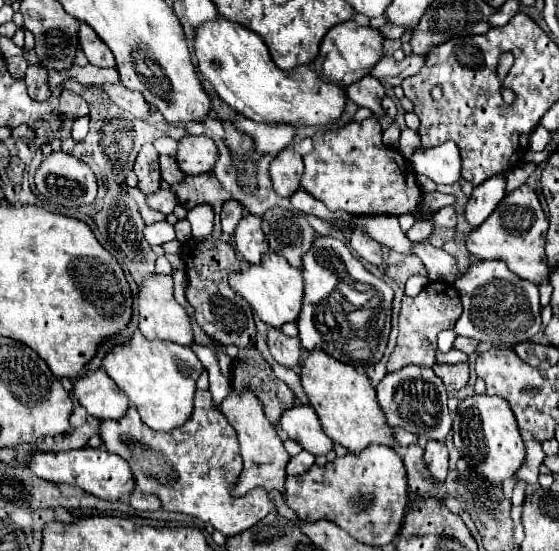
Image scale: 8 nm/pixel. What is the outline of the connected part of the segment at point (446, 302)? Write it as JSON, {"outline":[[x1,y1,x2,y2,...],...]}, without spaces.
{"outline":[[429,282,415,298,405,296,401,314,399,314,399,338,389,362,387,372,395,372,407,364,417,366,433,366,435,350,437,350,437,334,441,330,449,330,455,326,461,314,461,300,453,284,447,282]]}

